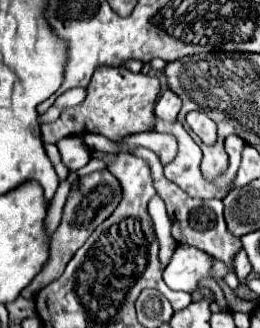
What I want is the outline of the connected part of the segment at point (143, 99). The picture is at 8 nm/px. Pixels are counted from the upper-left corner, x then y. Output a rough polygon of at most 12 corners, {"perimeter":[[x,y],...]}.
{"perimeter":[[95,69],[87,97],[41,125],[43,143],[155,129],[159,79]]}

